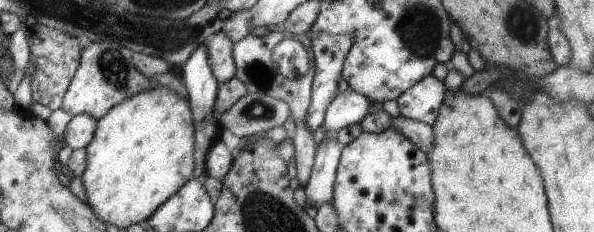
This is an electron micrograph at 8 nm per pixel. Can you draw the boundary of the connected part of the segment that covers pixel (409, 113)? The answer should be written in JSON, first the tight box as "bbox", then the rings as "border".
{"bbox":[397,74,444,126],"border":[[[431,74],[427,75],[397,97],[399,113],[403,118],[431,126],[437,118],[444,95],[444,83]]]}

